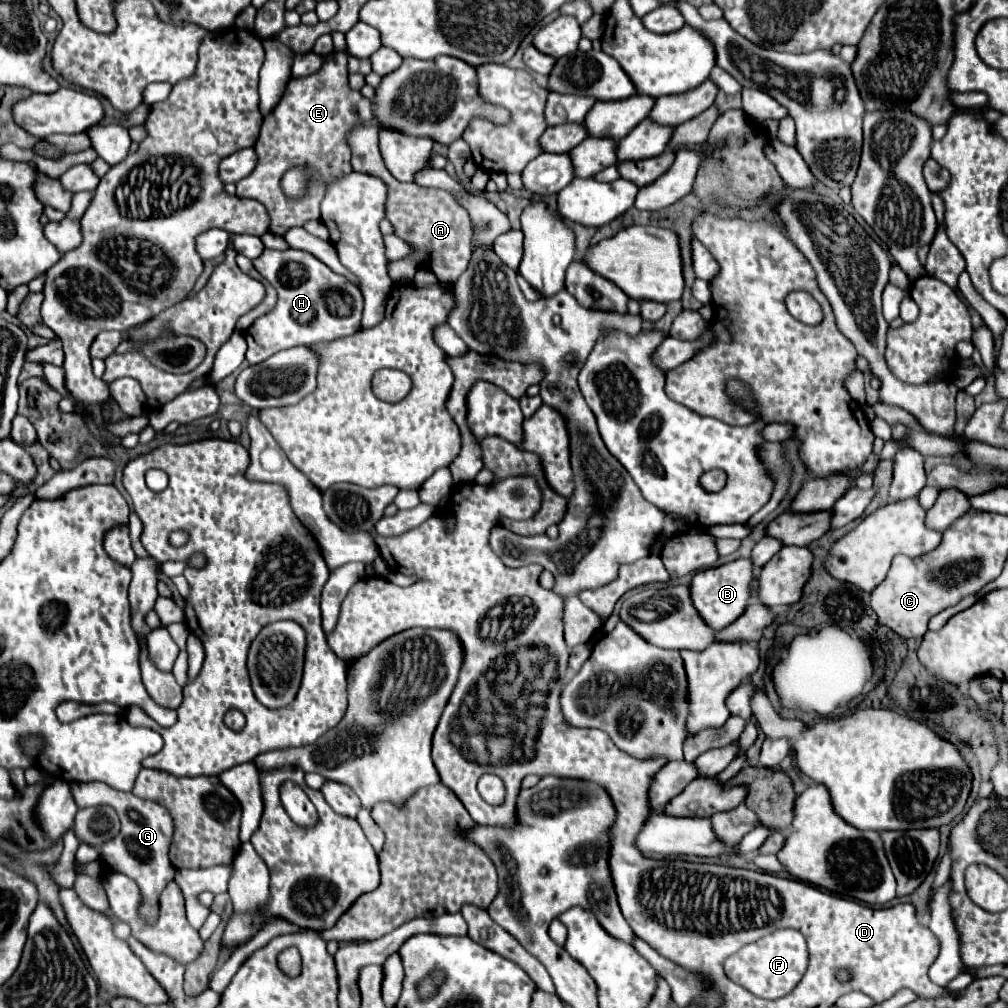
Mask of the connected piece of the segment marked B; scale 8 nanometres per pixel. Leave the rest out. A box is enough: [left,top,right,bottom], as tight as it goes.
[690,558,756,630]

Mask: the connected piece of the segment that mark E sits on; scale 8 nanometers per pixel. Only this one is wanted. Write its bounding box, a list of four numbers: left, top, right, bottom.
[236,52,372,236]

